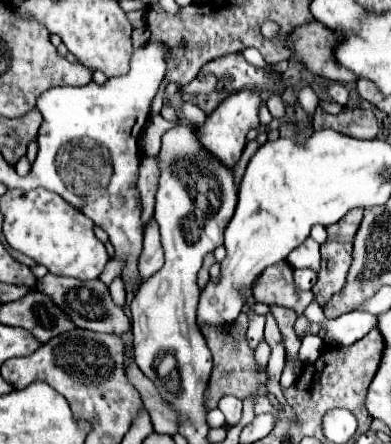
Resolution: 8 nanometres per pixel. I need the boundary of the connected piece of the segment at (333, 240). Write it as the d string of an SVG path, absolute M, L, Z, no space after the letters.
M353 209L349 217L343 217L337 225L331 225L327 229L329 237L321 245L321 271L319 281L313 287L313 293L319 299L319 305L323 307L325 301L333 293L339 293L345 285L345 277L351 265L351 249L353 249L353 233L357 231L357 225L361 223L363 211Z

